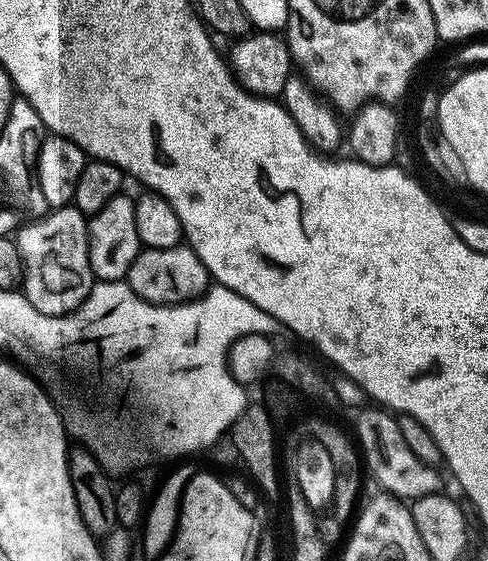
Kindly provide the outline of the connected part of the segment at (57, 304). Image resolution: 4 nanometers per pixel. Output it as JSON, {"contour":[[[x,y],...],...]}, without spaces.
{"contour":[[[73,205],[55,207],[45,213],[24,224],[16,234],[22,258],[20,290],[40,313],[67,315],[86,300],[96,282],[88,261],[88,219]]]}

